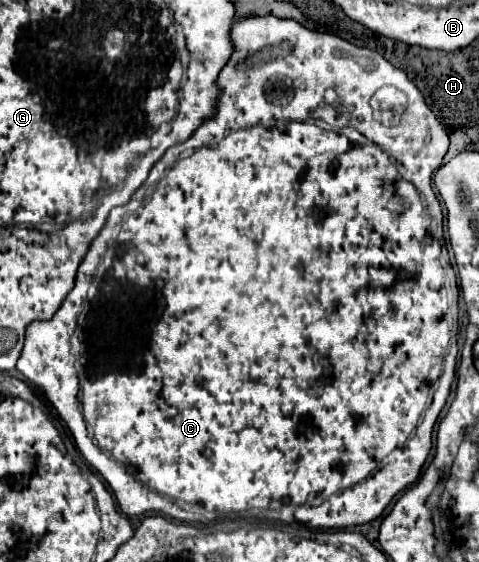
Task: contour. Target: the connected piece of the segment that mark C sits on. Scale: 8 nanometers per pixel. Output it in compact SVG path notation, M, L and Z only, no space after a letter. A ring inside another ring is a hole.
M249 16L237 20L229 30L229 38L233 54L217 78L221 92L215 114L203 120L187 142L177 146L179 158L175 158L169 168L153 168L131 200L113 208L125 218L117 220L115 216L109 216L79 266L75 288L63 300L55 316L47 322L31 322L31 326L27 326L17 370L67 422L79 452L107 480L127 516L157 512L179 522L212 523L214 514L251 510L252 518L256 520L299 520L311 528L347 528L367 524L381 516L395 494L417 480L431 450L433 424L447 402L449 386L456 375L458 276L443 240L442 208L431 190L431 176L447 154L449 134L429 110L423 94L407 74L369 48L357 48L335 34L309 30L295 20L283 20L277 16ZM325 218L331 218L333 222L331 232L327 232L329 224L325 224ZM107 248L113 256L109 278L123 280L107 280ZM78 316L79 338L83 346L81 360L85 360L83 372L78 372L79 378L73 366L79 358L73 358L69 346L69 336L76 328ZM139 326L149 330L149 342L143 338Z

